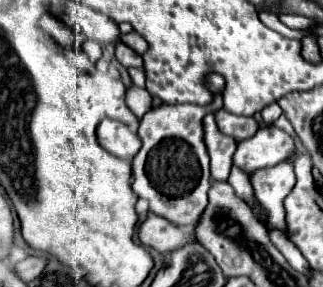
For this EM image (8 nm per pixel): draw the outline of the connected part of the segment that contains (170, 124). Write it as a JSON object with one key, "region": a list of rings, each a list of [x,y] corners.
{"region":[[[222,94],[214,95],[213,102],[205,107],[198,105],[158,105],[152,107],[140,121],[138,135],[142,139],[142,149],[136,153],[132,161],[132,189],[138,197],[148,201],[148,207],[152,213],[166,217],[170,223],[194,229],[202,211],[206,209],[208,203],[208,189],[210,189],[210,171],[208,171],[208,153],[206,153],[206,143],[202,141],[202,119],[210,112],[216,112],[223,108]]]}

